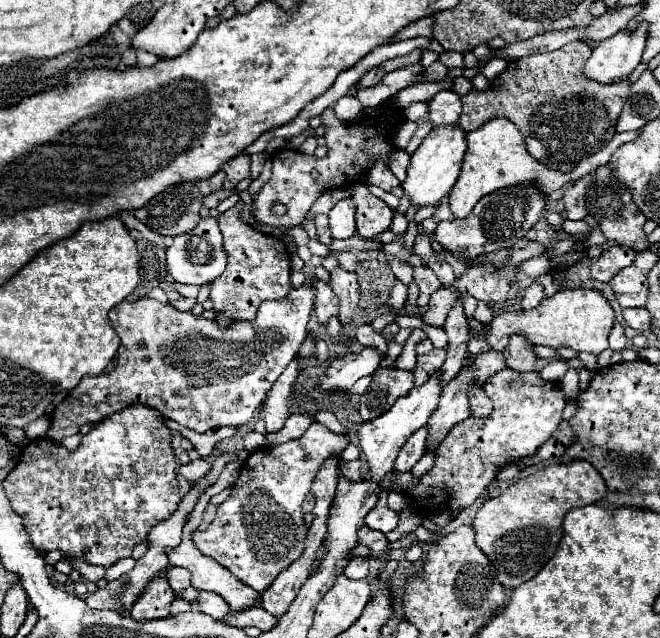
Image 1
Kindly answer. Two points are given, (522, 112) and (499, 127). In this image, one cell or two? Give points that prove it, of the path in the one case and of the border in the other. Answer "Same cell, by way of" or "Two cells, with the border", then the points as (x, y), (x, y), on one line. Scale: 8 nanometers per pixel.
Two cells, with the border (468, 133), (481, 128), (483, 124), (493, 120), (493, 118), (506, 118), (513, 122), (523, 135), (529, 154), (547, 168), (569, 173), (588, 157)

